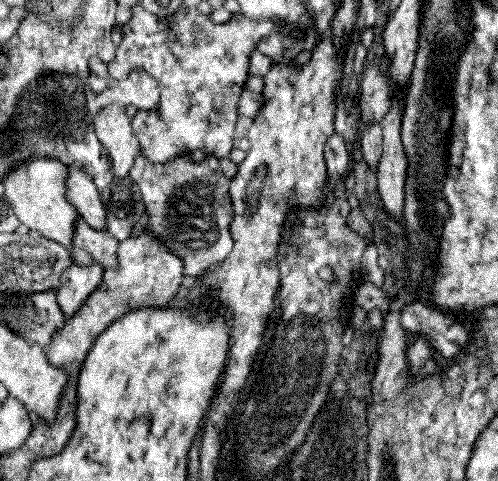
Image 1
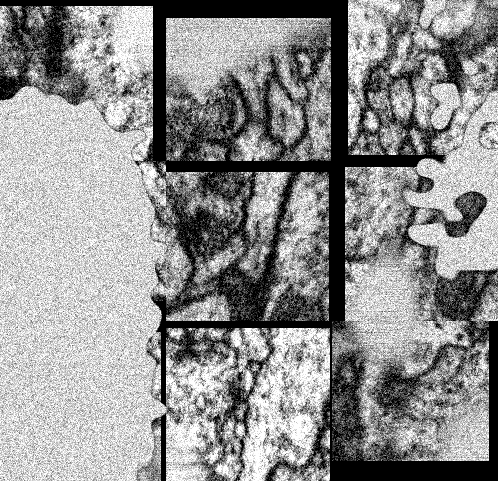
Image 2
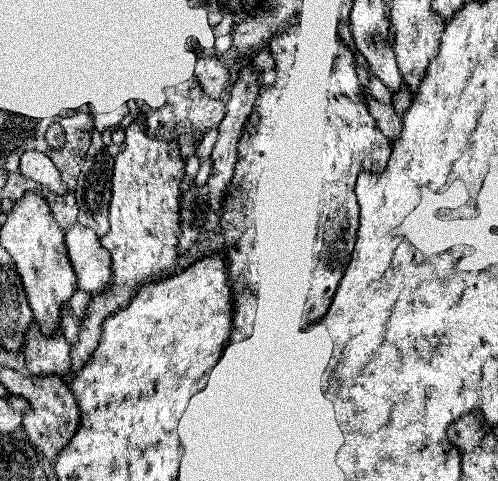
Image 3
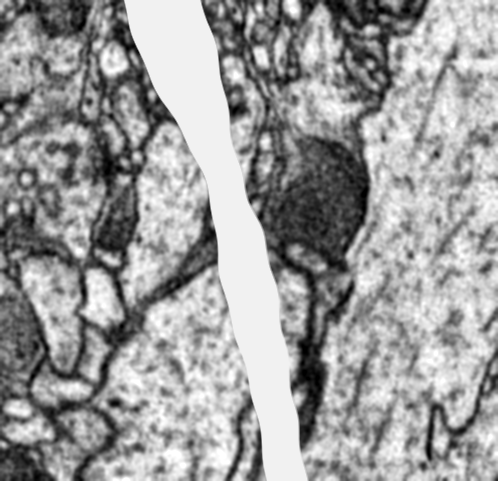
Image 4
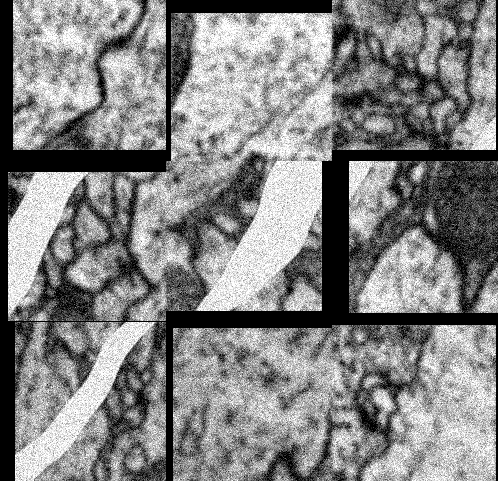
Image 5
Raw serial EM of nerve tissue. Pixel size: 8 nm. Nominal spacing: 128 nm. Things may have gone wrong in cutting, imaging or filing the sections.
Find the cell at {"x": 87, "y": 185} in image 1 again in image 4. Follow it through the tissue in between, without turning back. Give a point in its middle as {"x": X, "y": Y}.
{"x": 104, "y": 311}

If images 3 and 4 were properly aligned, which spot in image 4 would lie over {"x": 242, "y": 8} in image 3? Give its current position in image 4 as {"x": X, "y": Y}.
{"x": 276, "y": 6}

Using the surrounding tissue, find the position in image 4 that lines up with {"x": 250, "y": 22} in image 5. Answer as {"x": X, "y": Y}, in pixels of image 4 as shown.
{"x": 404, "y": 130}

